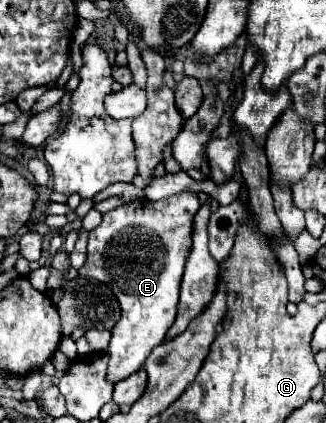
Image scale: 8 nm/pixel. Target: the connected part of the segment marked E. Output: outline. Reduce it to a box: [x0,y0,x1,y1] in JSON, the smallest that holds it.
[78,191,200,383]

